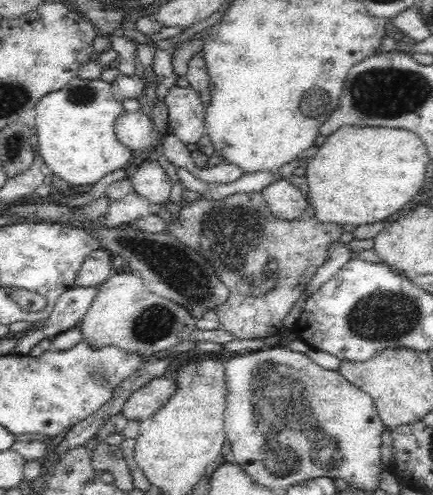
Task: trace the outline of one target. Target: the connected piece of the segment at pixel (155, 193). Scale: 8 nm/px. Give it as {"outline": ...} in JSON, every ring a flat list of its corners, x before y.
{"outline":[[144,161,132,176,135,191,152,204,161,204,170,196,172,181,158,161]]}

